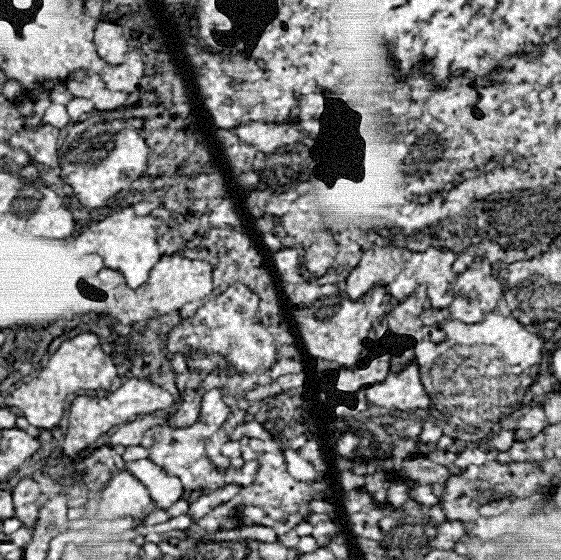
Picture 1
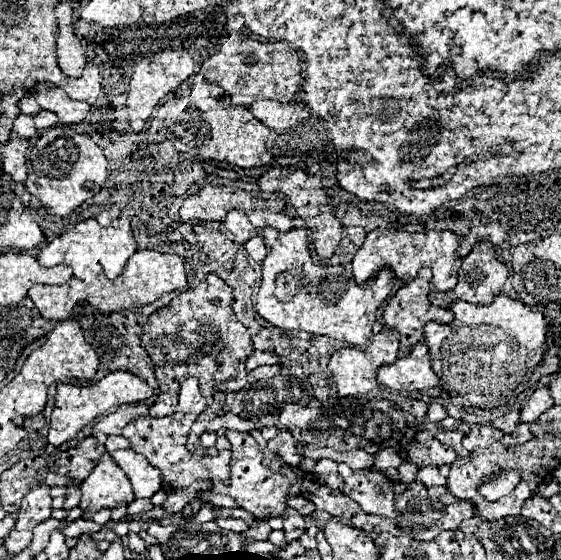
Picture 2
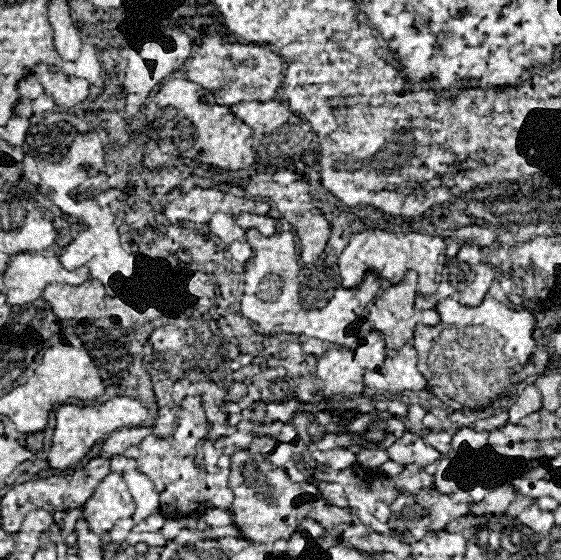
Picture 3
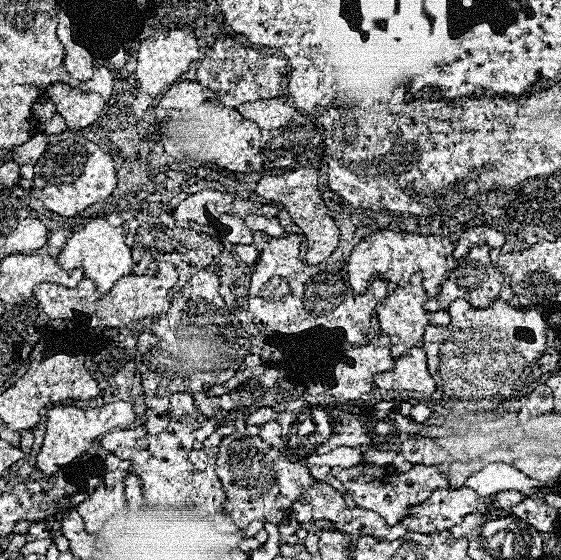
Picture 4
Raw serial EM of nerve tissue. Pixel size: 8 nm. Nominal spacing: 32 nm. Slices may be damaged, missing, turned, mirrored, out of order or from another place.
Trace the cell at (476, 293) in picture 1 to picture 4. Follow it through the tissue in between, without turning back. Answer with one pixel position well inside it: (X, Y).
(476, 280)

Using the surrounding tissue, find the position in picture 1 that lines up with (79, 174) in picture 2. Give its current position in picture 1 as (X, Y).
(116, 163)

